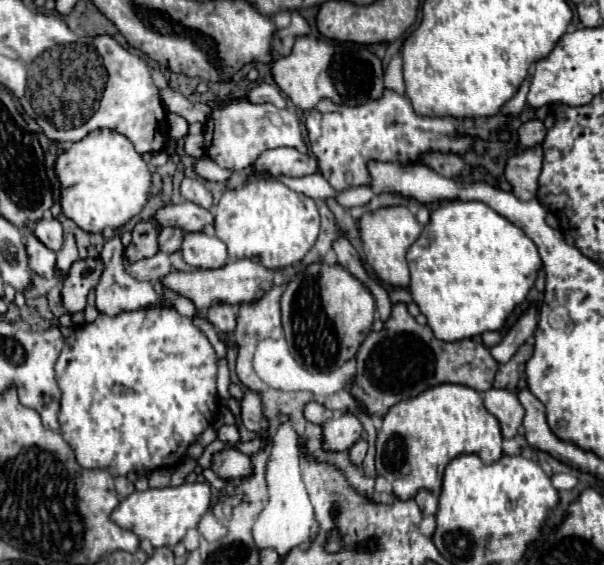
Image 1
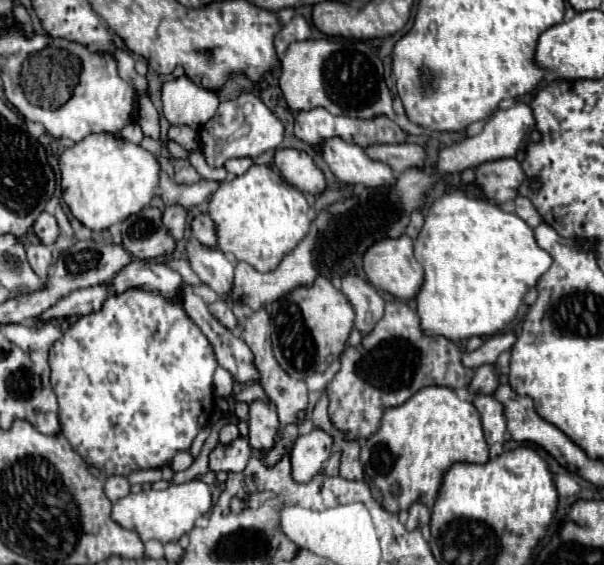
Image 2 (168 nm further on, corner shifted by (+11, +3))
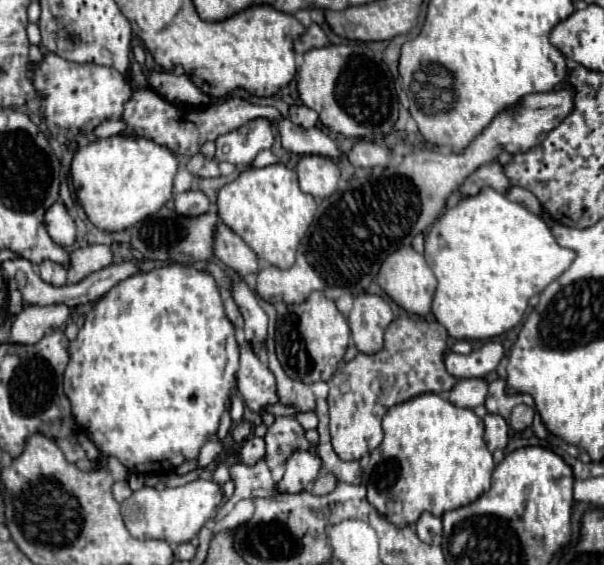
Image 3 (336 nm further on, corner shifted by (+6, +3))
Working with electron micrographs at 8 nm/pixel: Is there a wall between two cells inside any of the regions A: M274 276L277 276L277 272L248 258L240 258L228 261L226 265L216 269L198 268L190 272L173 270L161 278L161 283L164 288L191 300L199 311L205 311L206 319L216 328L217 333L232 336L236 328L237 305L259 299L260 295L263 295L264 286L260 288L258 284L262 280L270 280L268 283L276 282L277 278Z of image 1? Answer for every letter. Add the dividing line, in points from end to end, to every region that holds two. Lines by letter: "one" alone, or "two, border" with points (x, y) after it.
A: two, border (236, 307), (229, 303), (217, 303), (205, 311)

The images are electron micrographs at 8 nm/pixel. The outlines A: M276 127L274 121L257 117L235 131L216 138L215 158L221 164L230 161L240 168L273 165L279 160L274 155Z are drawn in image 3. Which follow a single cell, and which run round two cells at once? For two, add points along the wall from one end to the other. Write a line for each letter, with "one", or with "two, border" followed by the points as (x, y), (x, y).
A: two, border (273, 149), (263, 149), (251, 161), (251, 165)

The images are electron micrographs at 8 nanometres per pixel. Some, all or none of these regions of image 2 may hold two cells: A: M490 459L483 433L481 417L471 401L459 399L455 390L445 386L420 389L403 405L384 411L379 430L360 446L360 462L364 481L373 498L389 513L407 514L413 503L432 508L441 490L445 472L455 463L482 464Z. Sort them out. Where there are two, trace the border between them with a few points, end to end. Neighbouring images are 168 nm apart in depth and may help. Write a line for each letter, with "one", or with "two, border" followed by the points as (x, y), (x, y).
A: one

